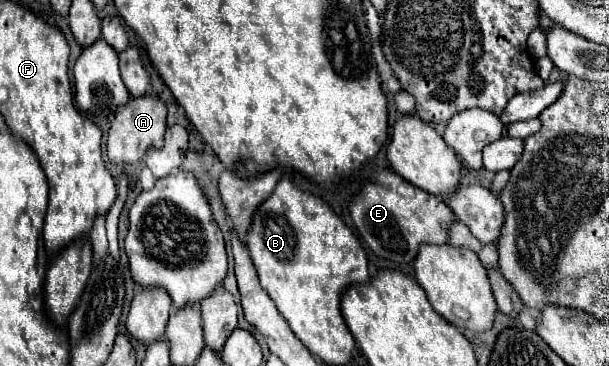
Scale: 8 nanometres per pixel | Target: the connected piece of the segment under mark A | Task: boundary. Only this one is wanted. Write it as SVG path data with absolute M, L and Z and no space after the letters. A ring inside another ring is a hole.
M143 94L143 96L137 96L137 98L129 98L129 102L125 106L119 106L115 110L115 116L111 120L111 128L109 128L109 136L107 136L109 158L113 162L129 164L129 162L141 160L151 146L161 148L165 126L167 126L165 116L167 116L167 108L157 96Z

